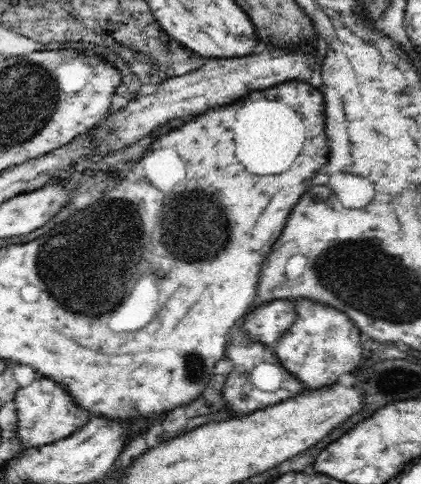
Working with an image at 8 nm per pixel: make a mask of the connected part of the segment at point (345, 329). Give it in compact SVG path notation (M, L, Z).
M301 297L292 301L296 302L298 318L294 320L291 328L281 335L274 350L280 359L281 367L290 370L298 380L302 380L306 388L322 388L336 384L336 380L342 374L352 372L362 358L360 330L344 312L338 312L336 308L323 302Z

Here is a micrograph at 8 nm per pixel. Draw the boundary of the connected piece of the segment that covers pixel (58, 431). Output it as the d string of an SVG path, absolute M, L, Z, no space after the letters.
M38 376L32 384L20 387L15 394L17 408L17 435L25 448L44 446L70 436L84 426L91 417L90 412L75 403L60 384Z

